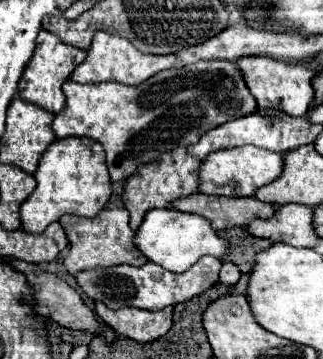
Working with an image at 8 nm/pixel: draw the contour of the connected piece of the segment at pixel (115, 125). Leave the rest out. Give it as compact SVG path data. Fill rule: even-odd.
M199 61L195 65L187 65L187 69L169 69L153 75L151 79L135 87L127 87L115 81L81 85L69 79L63 85L63 93L67 97L67 103L53 121L55 137L89 137L101 143L107 153L107 169L111 181L127 179L135 175L141 165L161 159L163 153L171 153L177 145L187 147L191 143L197 143L205 131L257 109L257 103L249 93L239 67L229 61Z

